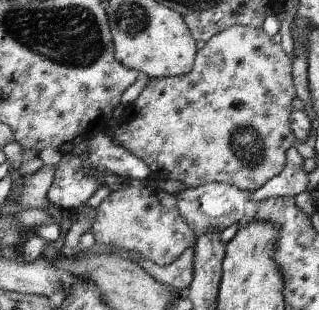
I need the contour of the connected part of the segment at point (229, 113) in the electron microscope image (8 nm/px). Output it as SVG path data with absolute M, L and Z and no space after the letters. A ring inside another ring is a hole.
M236 24L235 27L229 27L214 35L207 41L203 49L196 52L193 69L189 73L167 78L151 78L137 100L124 107L123 114L119 118L116 137L119 145L123 145L125 149L135 153L135 157L145 161L153 177L159 183L166 180L176 180L185 187L200 187L209 183L222 182L235 185L235 187L246 191L255 191L283 171L287 161L287 149L297 143L295 133L290 127L291 113L294 111L293 99L297 95L298 92L294 89L292 77L292 59L285 53L281 44L273 43L272 37L265 33L262 28L243 27L243 25Z

